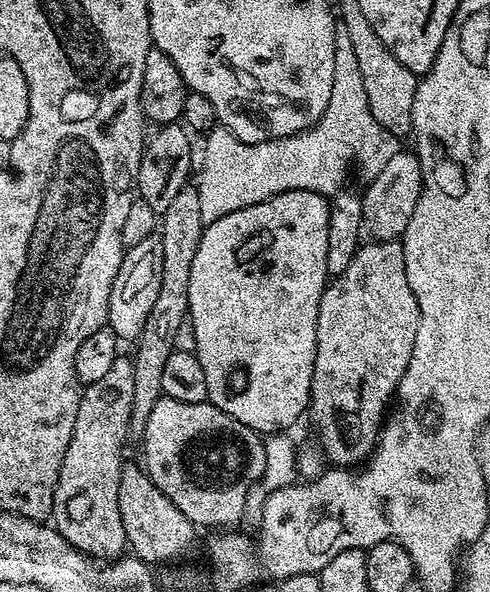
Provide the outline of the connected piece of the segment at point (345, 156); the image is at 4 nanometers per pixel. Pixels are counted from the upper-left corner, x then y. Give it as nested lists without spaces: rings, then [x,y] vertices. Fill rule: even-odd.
[[[347,38],[335,50],[335,82],[327,110],[306,132],[278,136],[248,144],[220,126],[204,137],[205,157],[200,157],[201,177],[195,180],[199,190],[199,210],[207,225],[247,206],[255,206],[287,190],[311,190],[326,198],[346,187],[345,175],[353,160],[366,181],[379,174],[383,161],[399,151],[398,137],[375,120],[367,102],[367,90],[355,58],[353,43]]]

